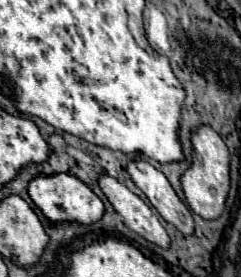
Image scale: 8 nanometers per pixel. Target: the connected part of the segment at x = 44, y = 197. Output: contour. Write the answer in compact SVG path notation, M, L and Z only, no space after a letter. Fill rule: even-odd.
M40 173L28 183L28 193L32 201L36 203L36 207L54 223L60 223L60 221L94 223L104 213L104 203L100 201L100 197L88 185L84 185L78 177L72 177L68 173L54 173L54 175Z

